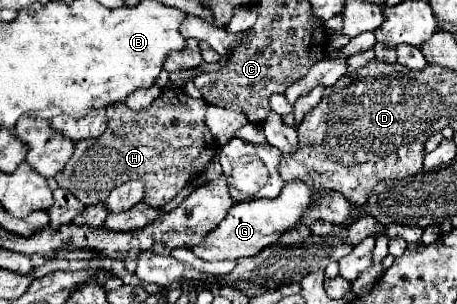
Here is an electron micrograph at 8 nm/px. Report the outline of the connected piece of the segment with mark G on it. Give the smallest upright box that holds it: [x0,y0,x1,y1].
[191,180,315,262]

